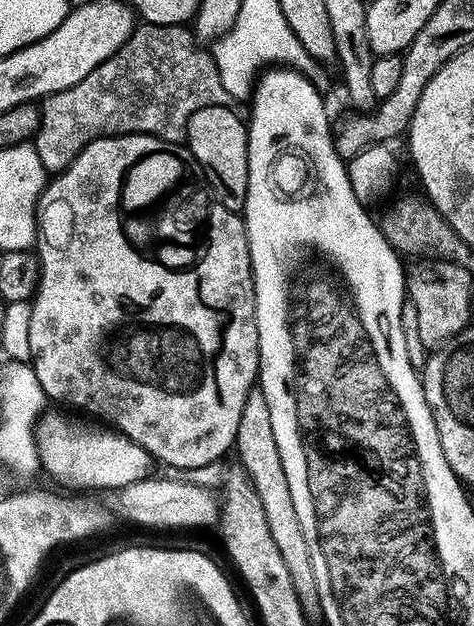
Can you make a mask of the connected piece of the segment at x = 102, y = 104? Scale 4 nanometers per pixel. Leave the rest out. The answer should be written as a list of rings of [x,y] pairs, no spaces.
[[[142,24],[115,54],[104,60],[104,64],[88,72],[80,84],[72,84],[72,88],[41,99],[38,132],[32,144],[40,156],[40,164],[44,164],[48,172],[61,172],[67,170],[75,156],[97,138],[116,134],[151,134],[165,142],[185,143],[186,125],[192,112],[209,106],[230,106],[231,102],[227,89],[221,83],[213,53],[199,45],[185,25]]]

